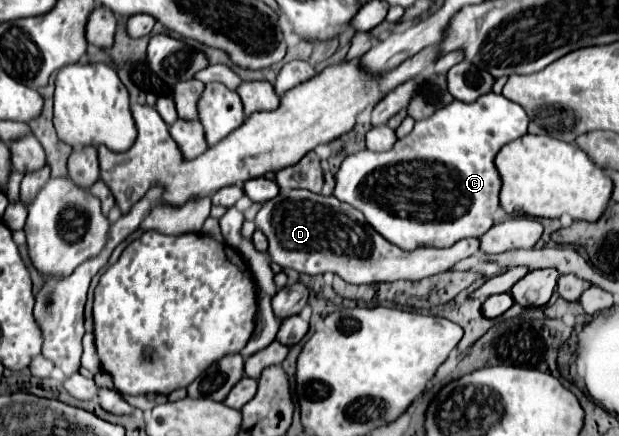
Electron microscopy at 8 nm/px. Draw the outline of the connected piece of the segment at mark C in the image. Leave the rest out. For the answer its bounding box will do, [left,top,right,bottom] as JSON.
[334,93,528,251]

